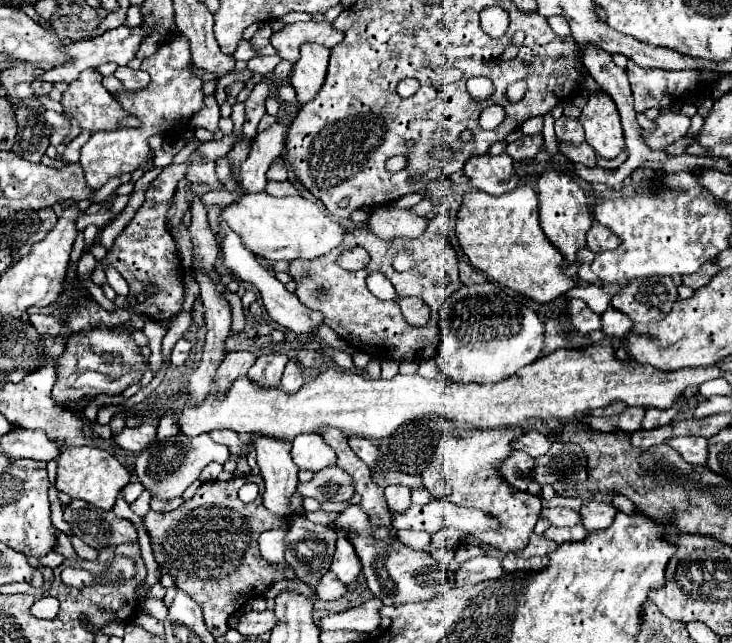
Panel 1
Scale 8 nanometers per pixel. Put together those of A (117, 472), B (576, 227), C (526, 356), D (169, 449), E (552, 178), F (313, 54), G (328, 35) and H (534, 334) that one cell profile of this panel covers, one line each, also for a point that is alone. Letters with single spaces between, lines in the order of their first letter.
A
B E
C H
D
F
G

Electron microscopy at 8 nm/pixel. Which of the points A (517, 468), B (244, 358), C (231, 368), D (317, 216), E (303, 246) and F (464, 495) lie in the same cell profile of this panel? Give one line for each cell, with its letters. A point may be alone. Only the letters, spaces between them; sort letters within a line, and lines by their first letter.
A
B C
D E
F

